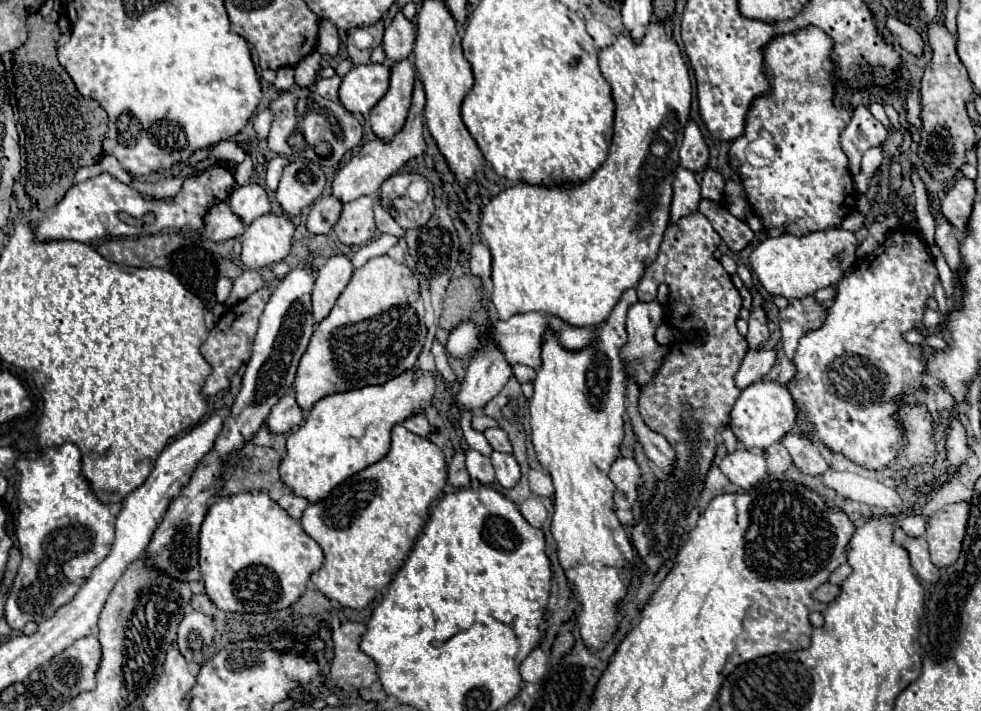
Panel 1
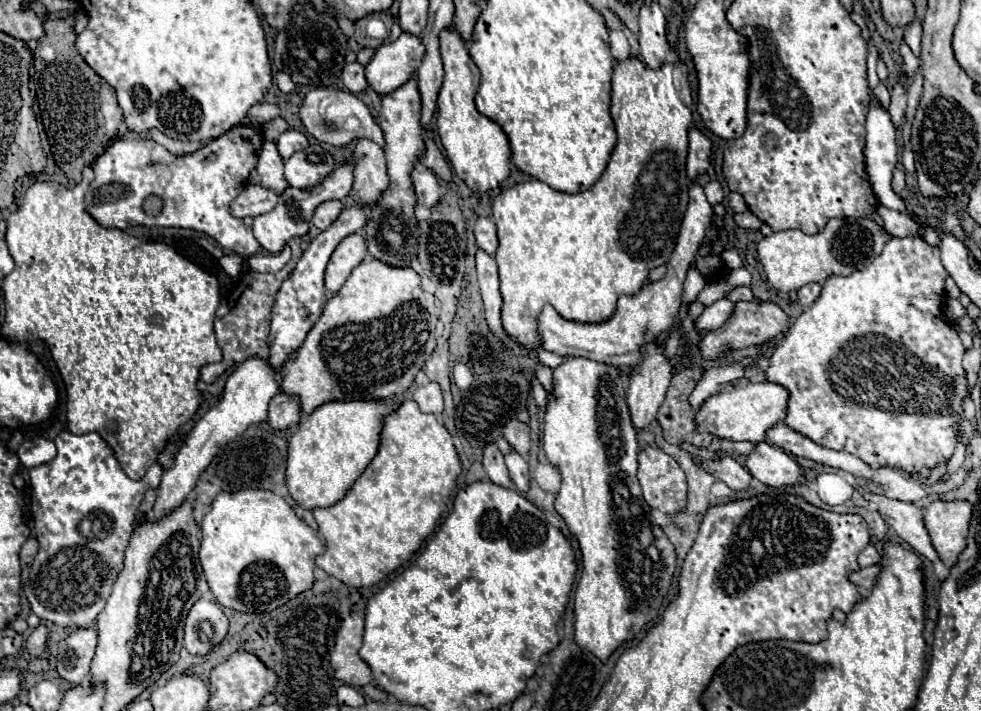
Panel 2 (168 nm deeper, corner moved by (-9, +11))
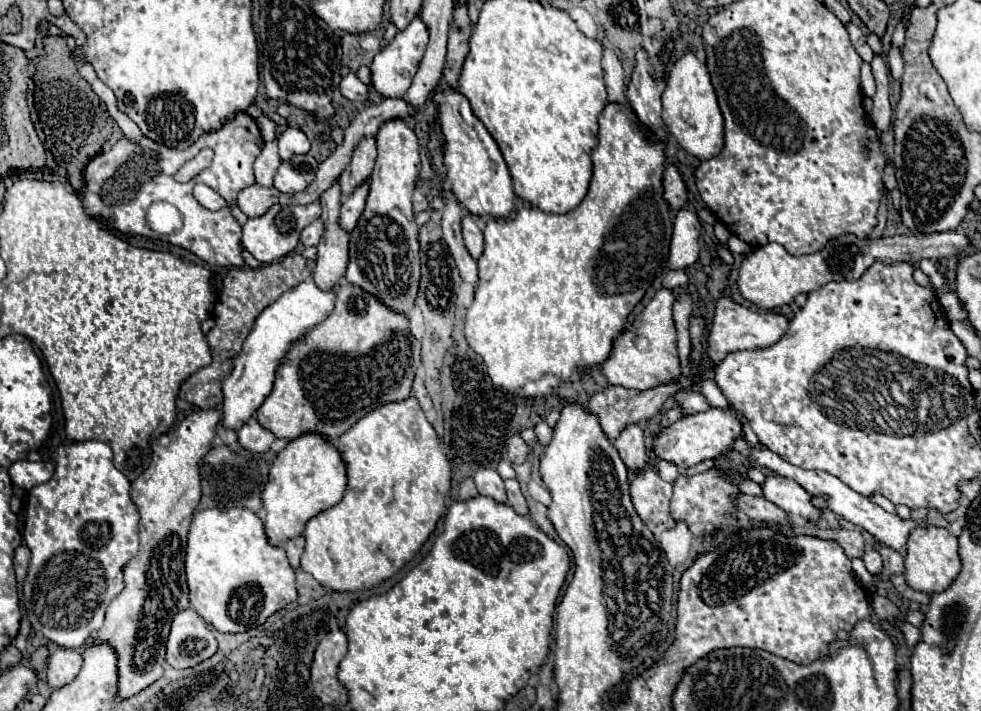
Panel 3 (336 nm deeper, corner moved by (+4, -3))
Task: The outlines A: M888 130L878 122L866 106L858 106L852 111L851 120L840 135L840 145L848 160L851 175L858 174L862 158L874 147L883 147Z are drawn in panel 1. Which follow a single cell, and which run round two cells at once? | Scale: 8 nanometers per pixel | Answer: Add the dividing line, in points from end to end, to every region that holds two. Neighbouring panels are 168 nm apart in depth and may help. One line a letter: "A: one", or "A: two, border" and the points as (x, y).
A: one

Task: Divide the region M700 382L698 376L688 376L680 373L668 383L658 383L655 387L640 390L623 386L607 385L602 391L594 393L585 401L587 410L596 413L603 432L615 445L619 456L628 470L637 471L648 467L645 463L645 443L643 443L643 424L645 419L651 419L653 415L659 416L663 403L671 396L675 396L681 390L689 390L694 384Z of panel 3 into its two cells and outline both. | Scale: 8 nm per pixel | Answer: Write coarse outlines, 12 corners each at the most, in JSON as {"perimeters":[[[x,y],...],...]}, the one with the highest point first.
{"perimeters":[[[680,373],[640,390],[607,385],[585,401],[613,441],[628,423],[659,416],[663,403],[700,382]],[[628,423],[612,441],[628,470],[645,463],[643,423]]]}

